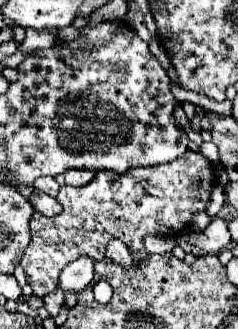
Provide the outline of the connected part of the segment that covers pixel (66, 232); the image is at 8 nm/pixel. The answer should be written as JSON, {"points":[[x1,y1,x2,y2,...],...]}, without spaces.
{"points":[[187,150,185,156,169,164,159,164,151,168,131,168,131,172,125,172,123,176,119,176,117,172,97,172,95,178,85,186,79,188,69,184,61,186,57,200,63,204,63,212,57,214,55,218,45,218,43,214,35,212,31,218,31,242,25,248,21,266,25,268,29,284,33,286,33,294,39,298,51,294,59,284,61,270,83,254,91,256,97,262,103,260,105,246,113,238,119,238,131,252,137,252,143,250,143,238,147,234,173,236,181,232,193,220,193,214,205,212,209,208,213,184,215,184,215,172,209,158,205,158,200,152]]}

